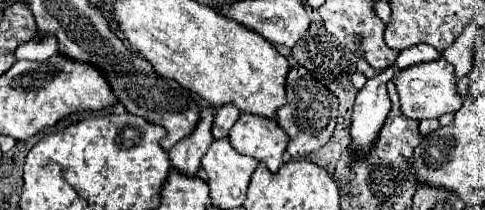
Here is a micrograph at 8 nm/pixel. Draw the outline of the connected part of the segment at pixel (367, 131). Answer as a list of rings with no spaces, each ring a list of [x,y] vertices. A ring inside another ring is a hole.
[[[392,65],[378,73],[376,77],[368,79],[366,85],[358,91],[352,125],[350,125],[350,153],[360,163],[374,151],[374,141],[390,113],[390,97],[386,93],[386,83],[398,73],[398,67]]]

